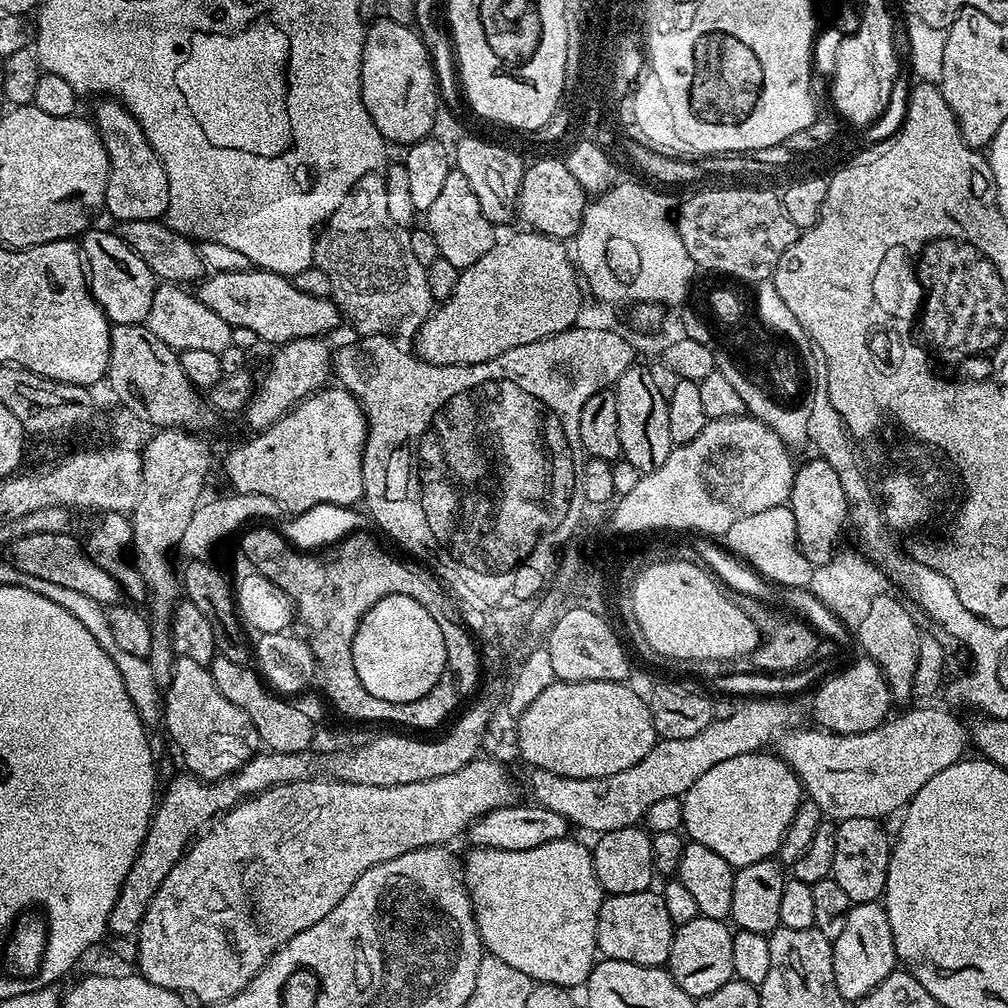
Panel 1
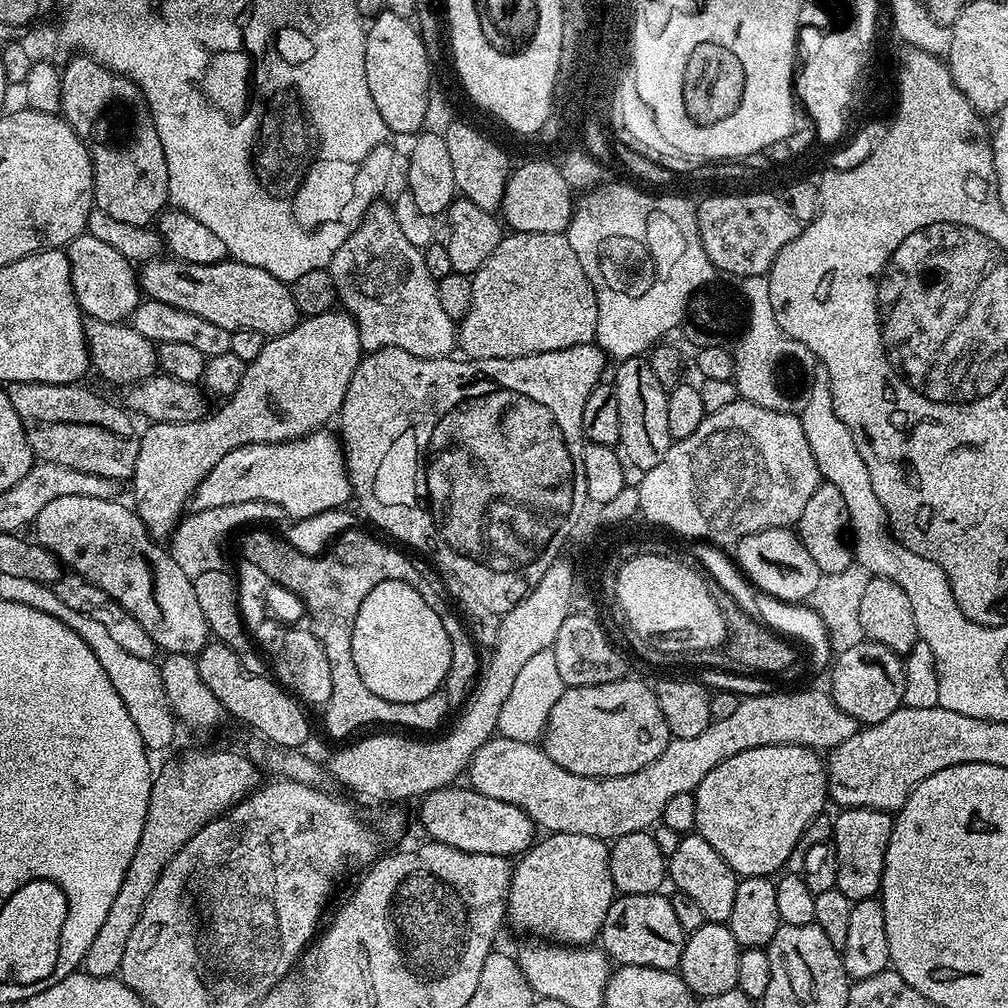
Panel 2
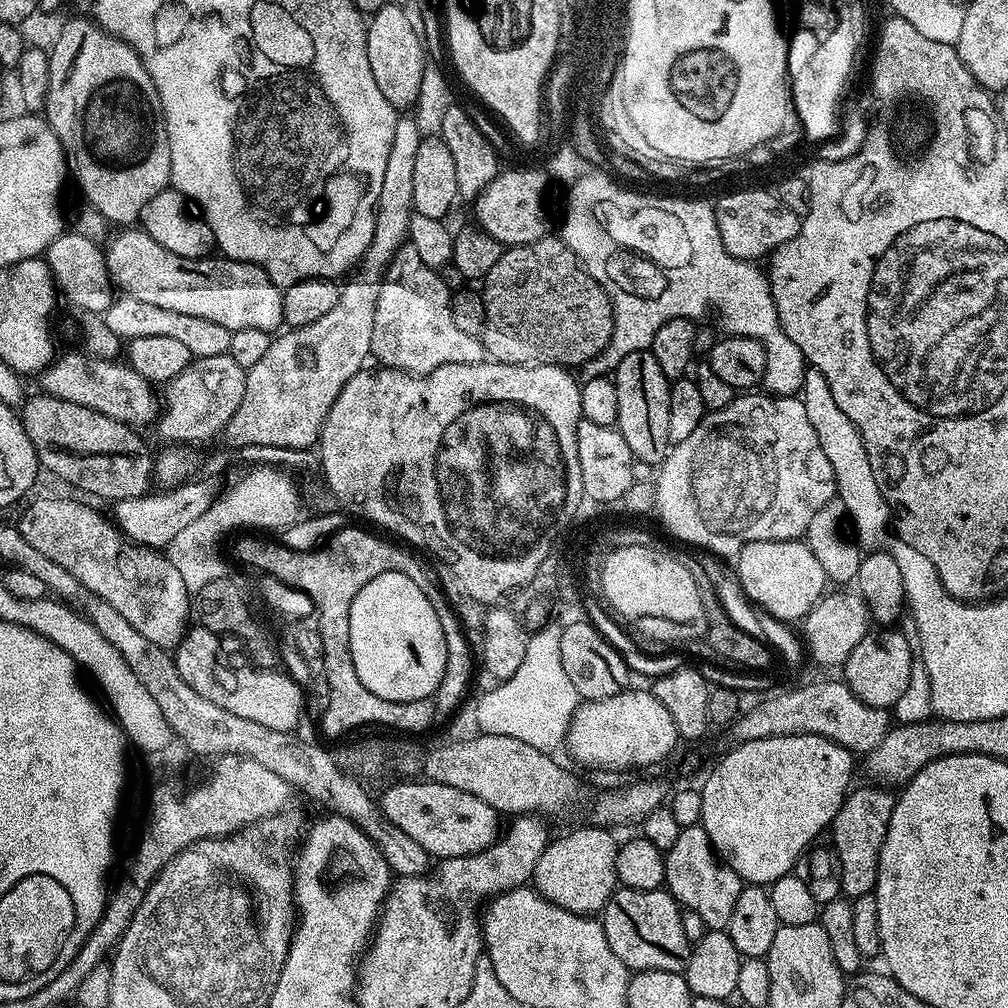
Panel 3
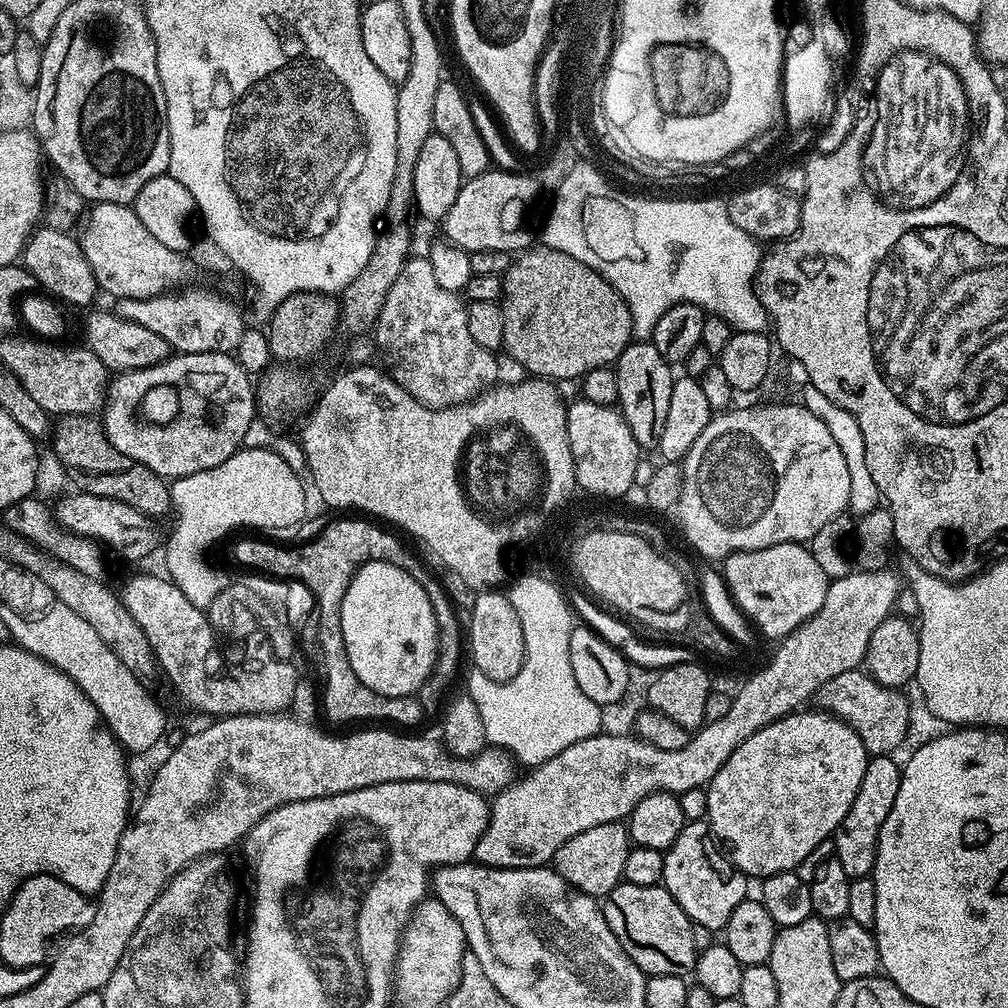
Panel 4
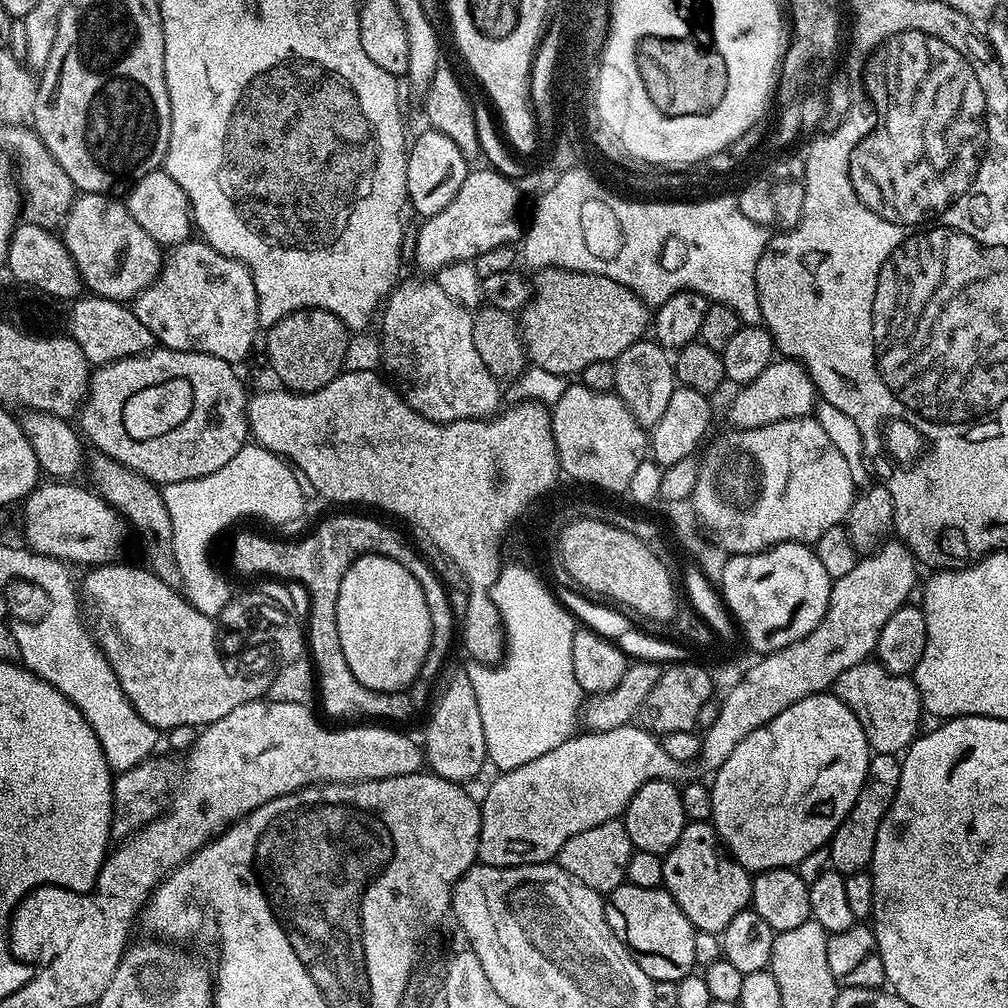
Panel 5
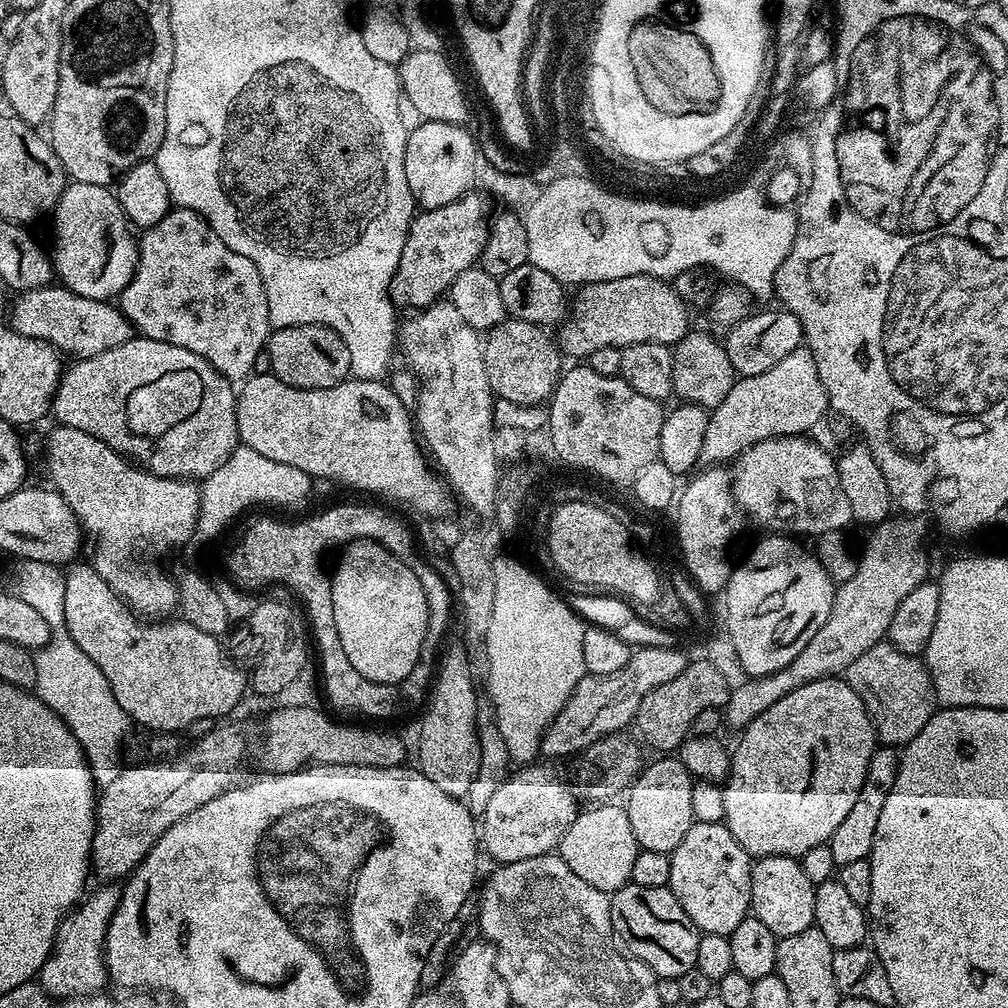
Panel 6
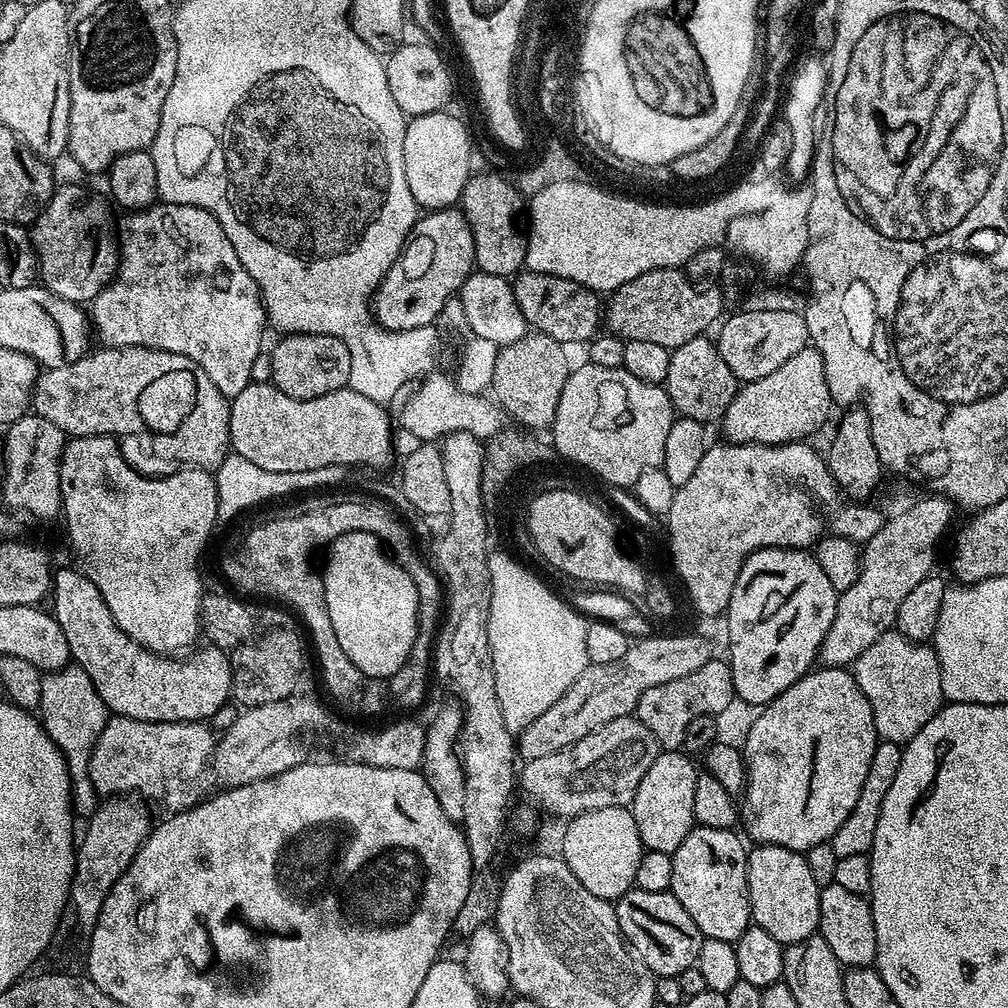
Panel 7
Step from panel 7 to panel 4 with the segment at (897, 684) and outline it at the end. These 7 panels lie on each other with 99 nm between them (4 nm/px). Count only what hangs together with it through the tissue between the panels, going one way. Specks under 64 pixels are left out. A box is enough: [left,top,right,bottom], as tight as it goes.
[818,670,912,757]

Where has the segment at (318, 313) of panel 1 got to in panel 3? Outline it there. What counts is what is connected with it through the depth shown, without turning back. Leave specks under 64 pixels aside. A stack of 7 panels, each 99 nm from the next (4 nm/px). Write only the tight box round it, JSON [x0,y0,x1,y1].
[104,226,284,334]

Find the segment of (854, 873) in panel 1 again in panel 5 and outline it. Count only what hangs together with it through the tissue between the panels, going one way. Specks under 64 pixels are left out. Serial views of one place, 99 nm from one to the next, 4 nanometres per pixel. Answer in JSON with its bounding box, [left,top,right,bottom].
[826,753,900,877]

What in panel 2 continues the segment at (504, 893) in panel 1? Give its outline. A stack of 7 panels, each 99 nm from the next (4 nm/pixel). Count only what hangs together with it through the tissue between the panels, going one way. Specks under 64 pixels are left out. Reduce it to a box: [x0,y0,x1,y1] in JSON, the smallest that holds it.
[506,832,618,946]

